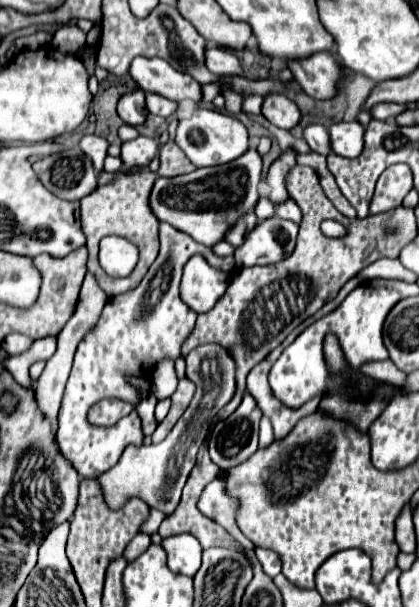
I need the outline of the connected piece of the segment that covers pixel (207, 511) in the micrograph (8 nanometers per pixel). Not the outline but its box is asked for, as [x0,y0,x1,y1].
[199,482,247,550]

